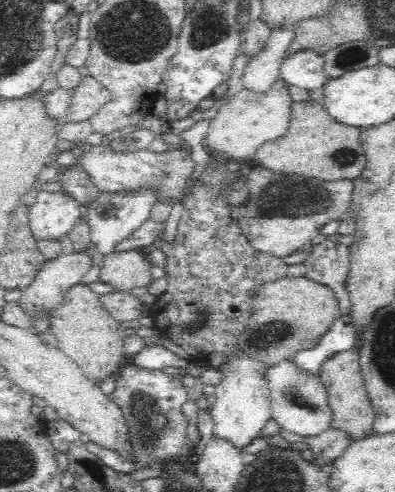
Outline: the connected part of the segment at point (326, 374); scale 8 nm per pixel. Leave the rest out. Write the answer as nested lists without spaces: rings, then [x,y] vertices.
[[[348,350],[341,354],[335,354],[331,360],[327,360],[323,364],[318,380],[326,392],[327,406],[331,413],[328,428],[344,434],[344,438],[350,440],[350,443],[373,438],[374,414],[372,414],[372,406],[369,404],[367,393],[364,391],[358,353]]]

